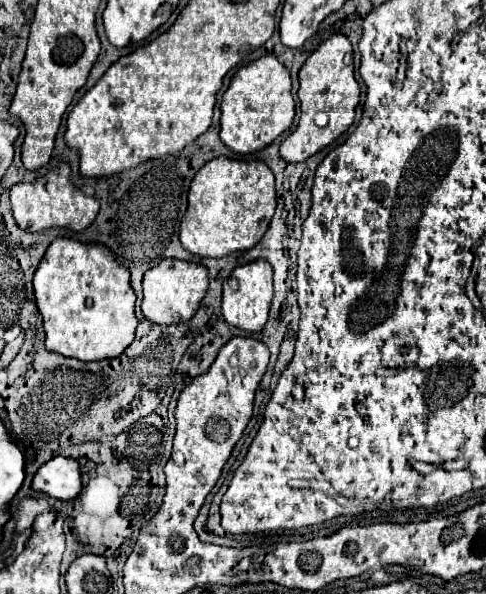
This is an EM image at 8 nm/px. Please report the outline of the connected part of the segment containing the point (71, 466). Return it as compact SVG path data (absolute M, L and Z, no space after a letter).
M53 457L33 477L33 489L55 499L75 499L81 491L79 463L71 457Z

